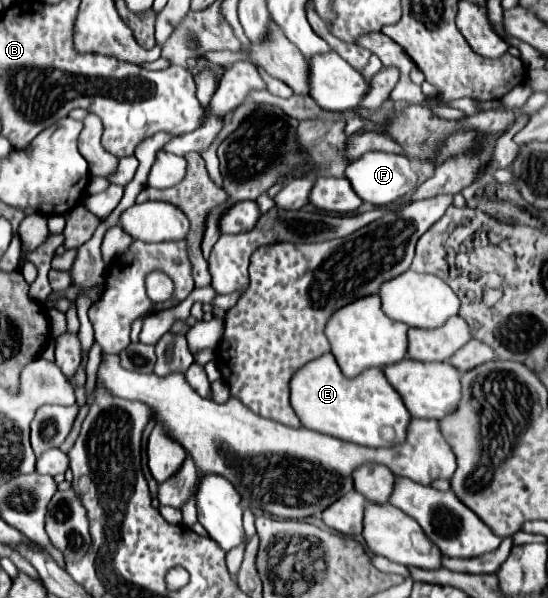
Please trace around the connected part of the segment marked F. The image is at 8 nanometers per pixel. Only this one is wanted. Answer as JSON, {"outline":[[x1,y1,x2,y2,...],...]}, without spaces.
{"outline":[[366,152,364,156,356,158,350,166,346,166,344,176,350,180,354,192,364,202,370,202,374,206,386,206,386,204,406,196,408,192,412,192,416,188,416,180,418,180,418,176,406,156,388,154,388,152]]}

